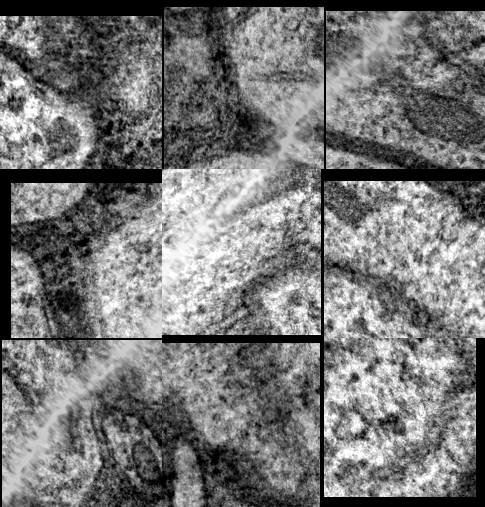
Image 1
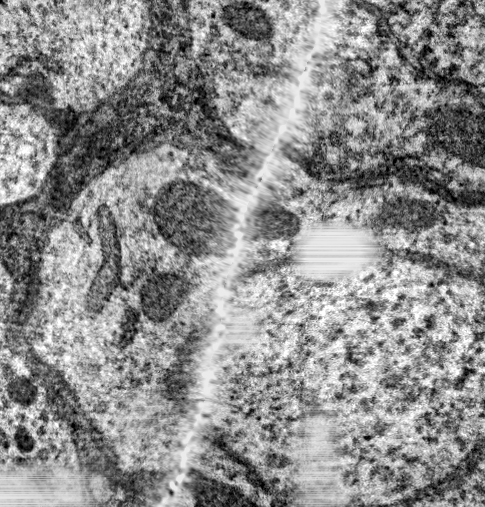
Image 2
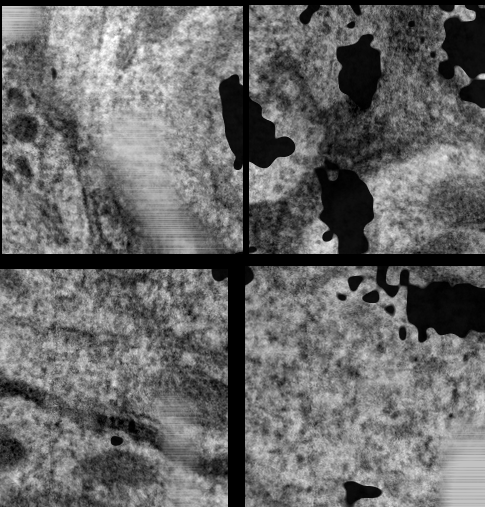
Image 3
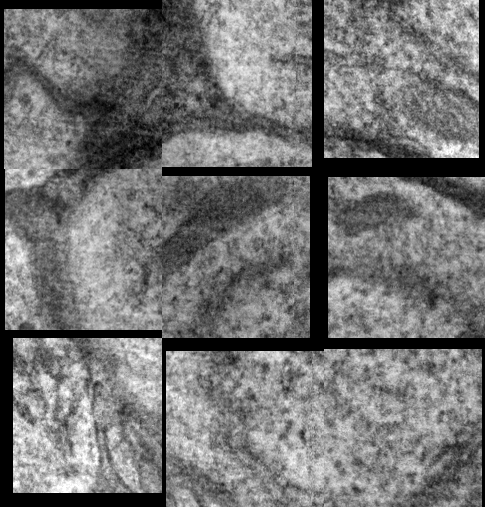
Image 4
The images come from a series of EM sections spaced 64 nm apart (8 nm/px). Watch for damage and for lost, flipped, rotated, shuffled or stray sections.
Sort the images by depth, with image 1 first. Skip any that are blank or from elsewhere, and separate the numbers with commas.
1, 4, 3, 2

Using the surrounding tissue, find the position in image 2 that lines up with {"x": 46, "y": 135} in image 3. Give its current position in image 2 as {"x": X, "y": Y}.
{"x": 46, "y": 398}

